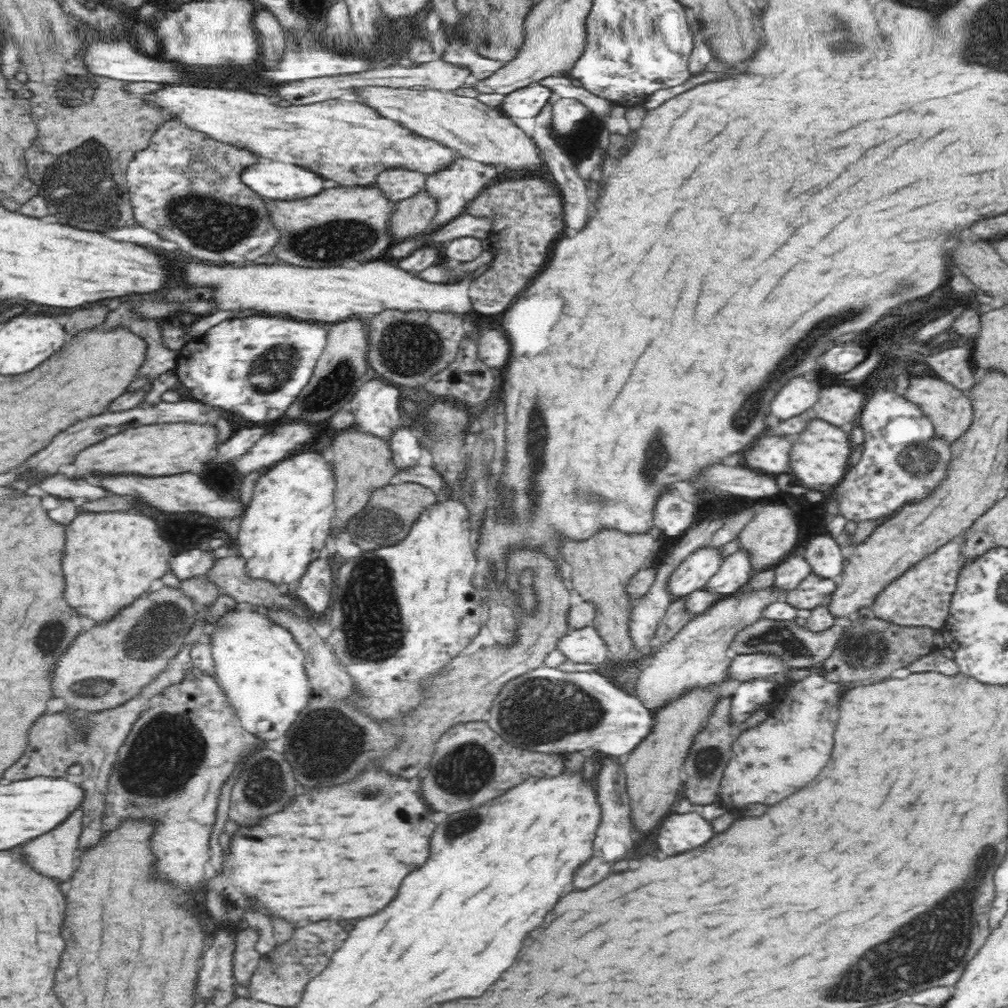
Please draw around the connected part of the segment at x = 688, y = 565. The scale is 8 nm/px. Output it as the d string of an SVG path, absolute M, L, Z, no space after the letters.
M704 545L693 552L670 576L668 591L672 598L684 597L693 590L702 589L723 563L722 549Z

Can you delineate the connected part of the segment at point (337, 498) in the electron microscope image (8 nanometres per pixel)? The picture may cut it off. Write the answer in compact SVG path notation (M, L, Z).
M358 424L338 431L331 443L328 457L334 465L334 475L336 475L332 530L342 528L343 531L349 518L364 508L371 490L394 482L393 472L396 467L389 442L360 429Z

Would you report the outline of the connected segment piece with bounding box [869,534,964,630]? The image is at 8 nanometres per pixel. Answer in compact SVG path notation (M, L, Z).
M964 536L948 541L925 560L910 567L898 580L878 594L869 614L888 623L902 626L929 626L941 630L946 620L950 597L955 589L959 568L964 562Z

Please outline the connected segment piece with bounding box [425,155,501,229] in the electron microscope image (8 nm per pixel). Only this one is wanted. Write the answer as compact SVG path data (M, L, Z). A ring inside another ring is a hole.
M456 155L443 169L428 174L425 179L425 190L438 200L437 214L432 229L450 222L458 215L462 215L471 198L474 198L490 182L494 182L494 178L498 178L500 173L501 170L498 166L492 163L473 162L470 159Z

